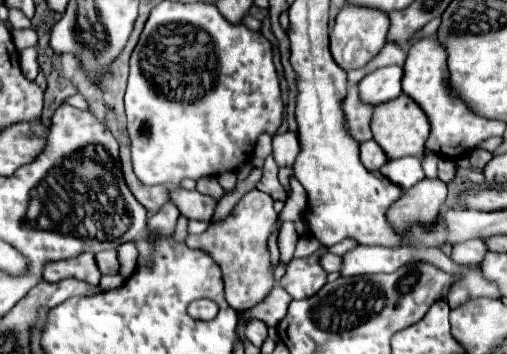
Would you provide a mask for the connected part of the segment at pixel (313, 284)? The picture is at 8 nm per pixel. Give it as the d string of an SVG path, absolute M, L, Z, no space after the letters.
M327 248L317 250L315 254L311 254L309 258L303 260L291 260L287 266L285 276L281 278L281 286L295 298L295 300L303 300L303 298L311 298L315 296L325 284L327 284L327 272L323 270L323 266L319 264L321 256L327 254Z

